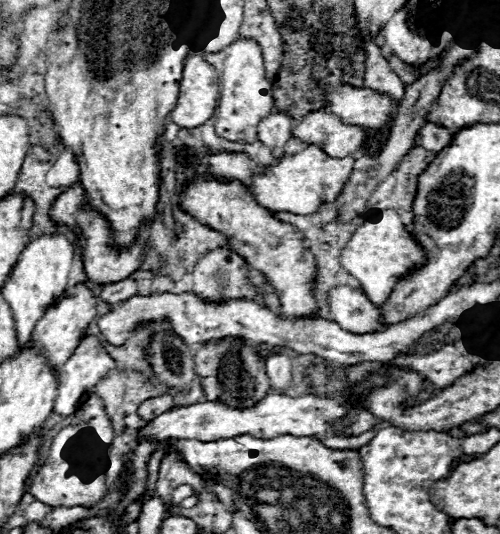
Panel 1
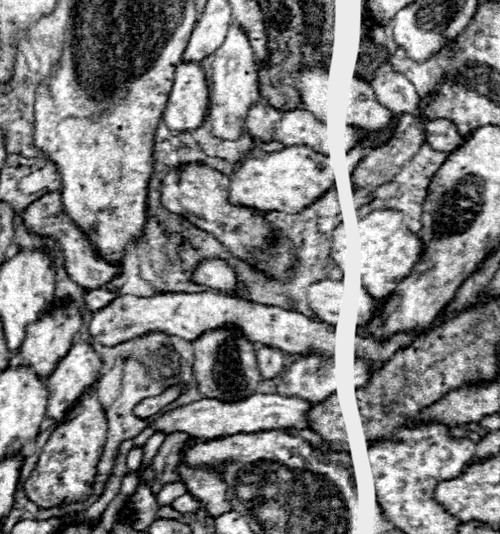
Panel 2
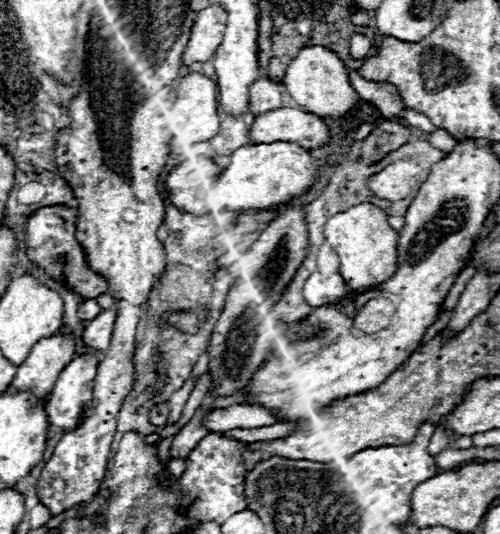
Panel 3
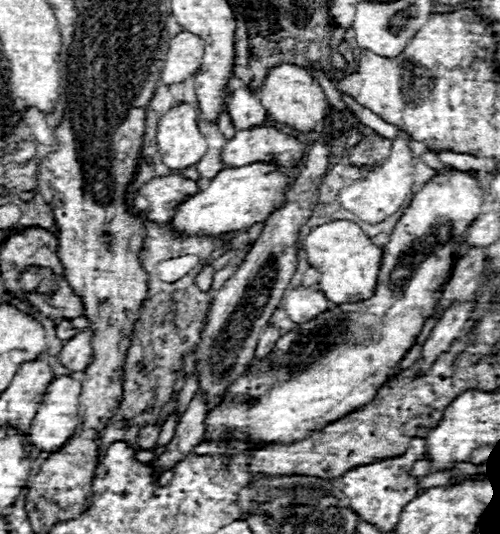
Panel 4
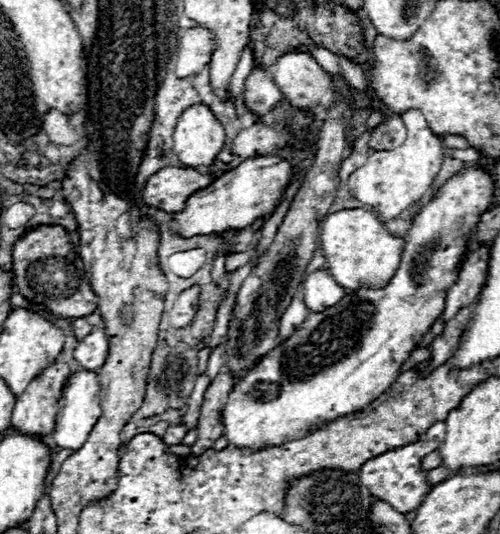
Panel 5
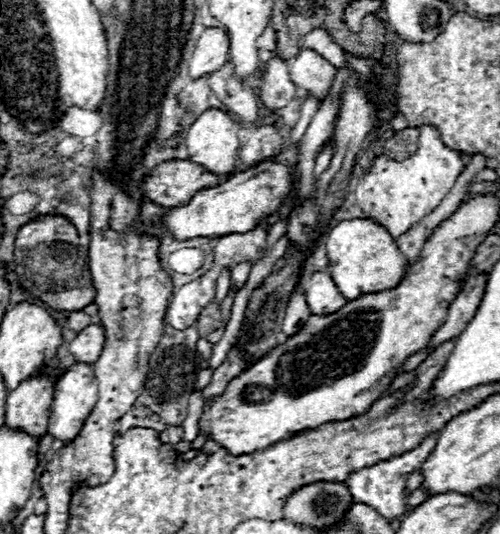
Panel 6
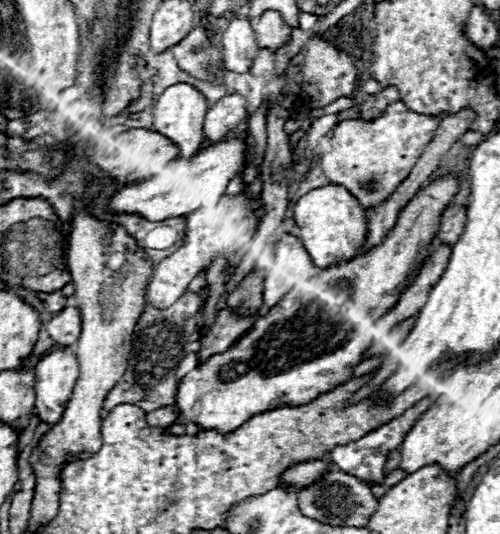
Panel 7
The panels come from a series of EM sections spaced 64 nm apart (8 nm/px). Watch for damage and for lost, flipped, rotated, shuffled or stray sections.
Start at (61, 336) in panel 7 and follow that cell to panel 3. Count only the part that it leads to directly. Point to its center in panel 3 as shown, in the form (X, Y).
(100, 330)

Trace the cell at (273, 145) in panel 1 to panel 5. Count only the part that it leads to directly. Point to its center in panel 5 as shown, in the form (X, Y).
(263, 95)

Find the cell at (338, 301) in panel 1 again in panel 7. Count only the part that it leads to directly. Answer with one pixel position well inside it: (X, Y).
(291, 260)

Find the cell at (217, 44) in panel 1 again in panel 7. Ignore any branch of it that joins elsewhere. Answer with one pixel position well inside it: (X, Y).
(172, 23)

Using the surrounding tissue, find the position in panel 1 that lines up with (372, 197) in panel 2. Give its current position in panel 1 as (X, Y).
(365, 197)

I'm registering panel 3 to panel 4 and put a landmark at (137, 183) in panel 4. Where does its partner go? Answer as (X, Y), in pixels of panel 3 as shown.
(158, 166)

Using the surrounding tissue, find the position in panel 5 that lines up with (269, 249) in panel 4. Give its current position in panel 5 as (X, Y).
(288, 239)

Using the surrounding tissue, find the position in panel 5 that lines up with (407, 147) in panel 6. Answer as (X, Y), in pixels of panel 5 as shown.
(392, 135)

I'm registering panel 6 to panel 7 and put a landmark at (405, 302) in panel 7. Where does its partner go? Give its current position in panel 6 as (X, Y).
(432, 337)

